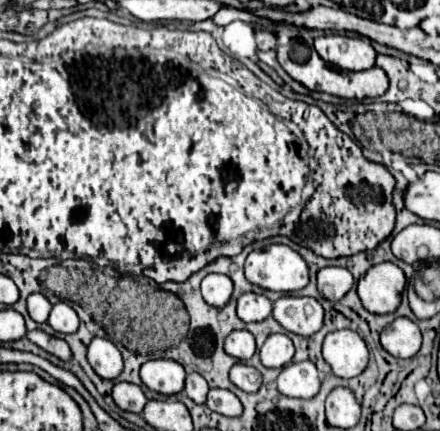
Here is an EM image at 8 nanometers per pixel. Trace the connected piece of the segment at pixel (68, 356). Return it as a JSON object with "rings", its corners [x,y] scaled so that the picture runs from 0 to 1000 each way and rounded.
{"rings":[[[77,766],[77,770],[64,770],[64,784],[86,798],[95,812],[132,826],[136,835],[164,835],[164,817],[159,817],[159,803],[141,789],[141,784],[123,784],[123,780],[109,780],[105,770],[95,766]]]}

